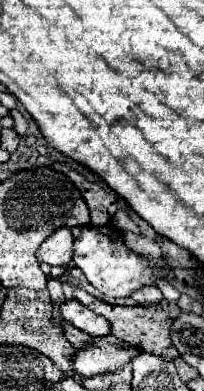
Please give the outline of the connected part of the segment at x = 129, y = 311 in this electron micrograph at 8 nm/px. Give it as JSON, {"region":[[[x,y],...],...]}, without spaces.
{"region":[[[75,288],[73,296],[83,306],[91,308],[95,314],[101,314],[109,322],[111,334],[117,336],[119,340],[123,340],[123,342],[139,348],[139,350],[145,350],[145,352],[163,356],[163,358],[175,358],[175,356],[179,356],[179,352],[177,352],[177,348],[173,346],[173,340],[171,340],[173,318],[169,316],[169,312],[165,312],[161,308],[147,308],[147,306],[111,306],[111,304],[95,298],[93,294],[89,294],[83,288]]]}

